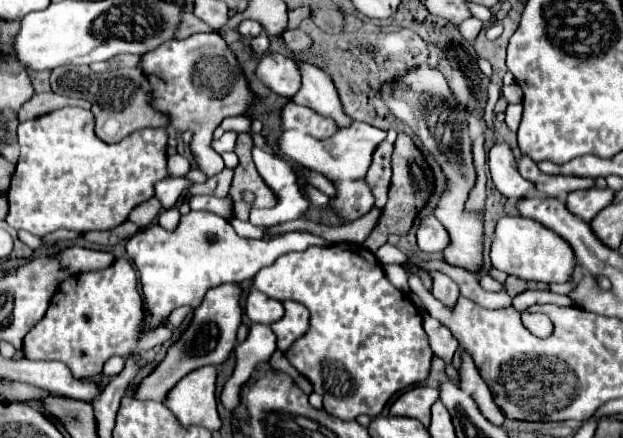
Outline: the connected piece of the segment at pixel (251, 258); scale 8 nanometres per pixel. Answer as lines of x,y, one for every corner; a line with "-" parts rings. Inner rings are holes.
190,211
188,215
180,217
180,223
174,231
168,231
154,223
148,229
138,231
126,243
126,251
132,257
134,265
140,271
142,291
146,297
146,319
148,325
160,325
174,309
182,305
190,305
196,309
204,297
204,293
212,287
224,283
242,283
252,279
262,267
272,265
276,257
288,251
304,251
310,245
328,245
324,239
292,231
272,239
242,239
234,233
232,225
210,211
-
214,233
218,237
216,243
208,243
206,235

